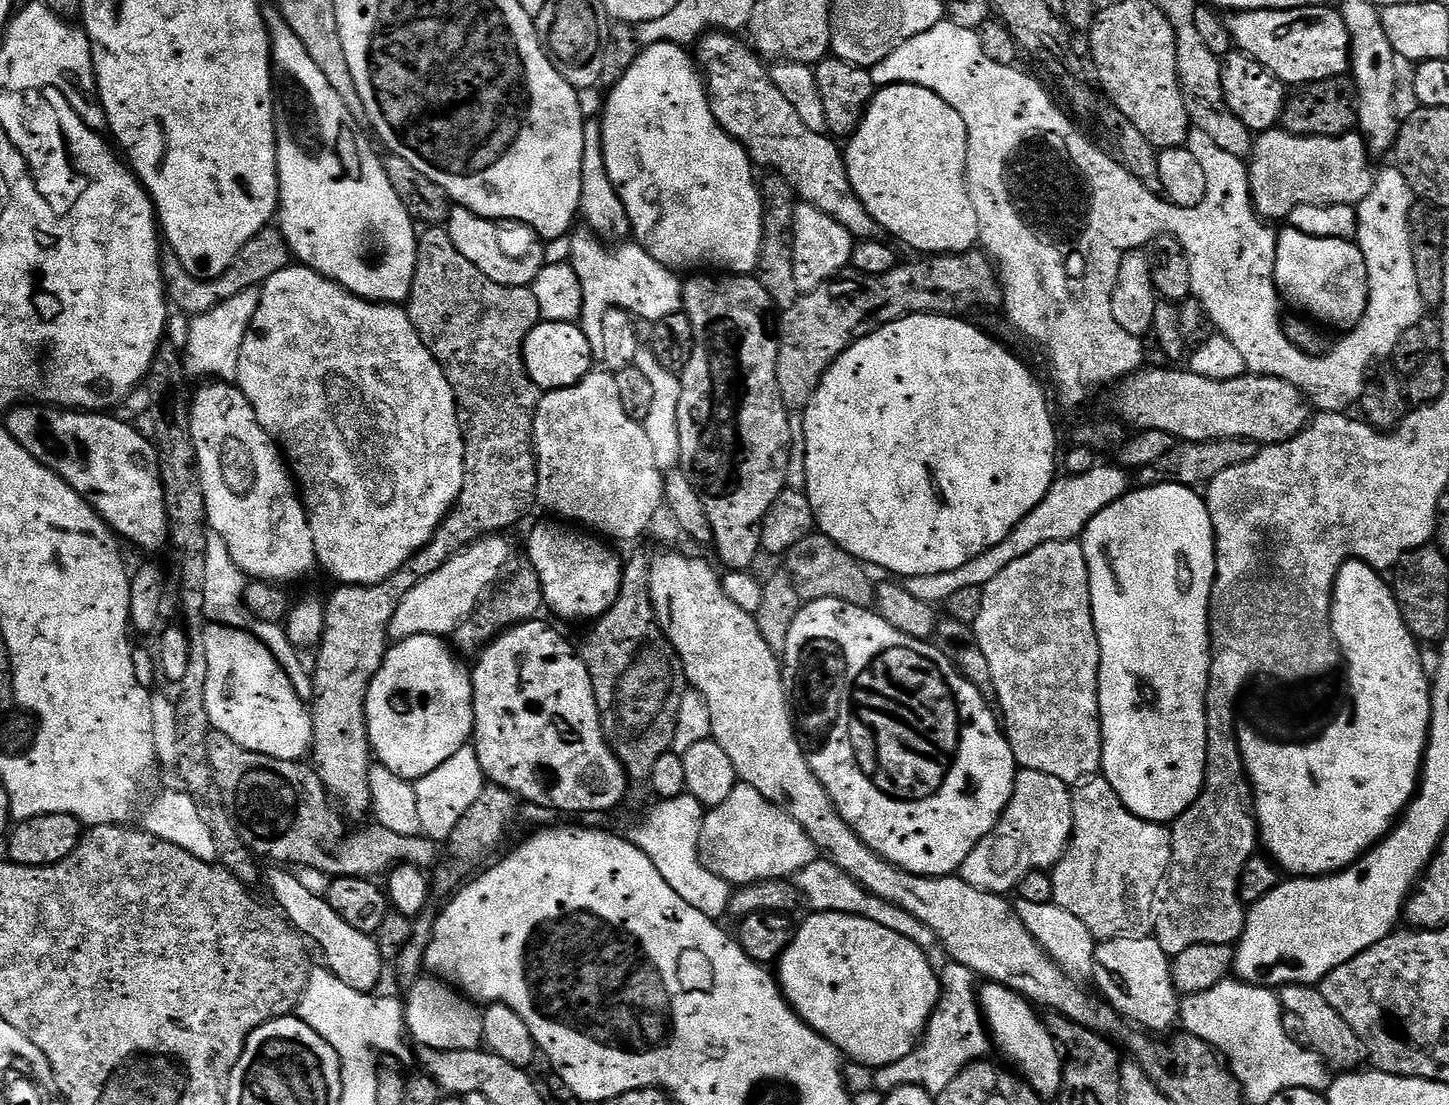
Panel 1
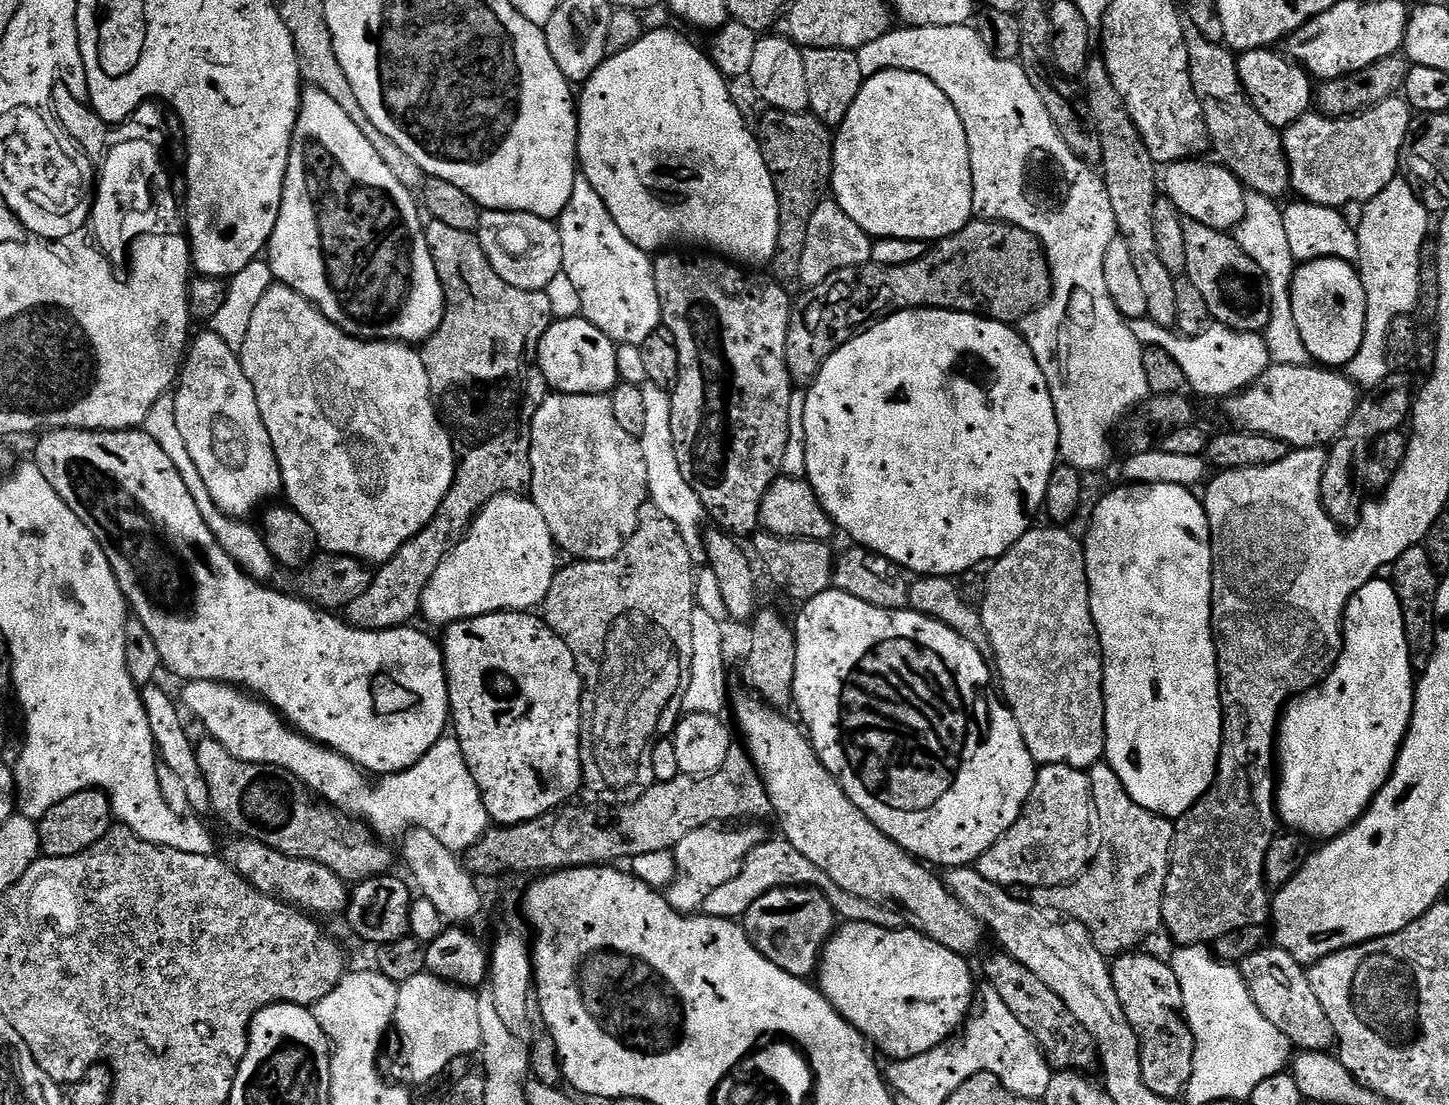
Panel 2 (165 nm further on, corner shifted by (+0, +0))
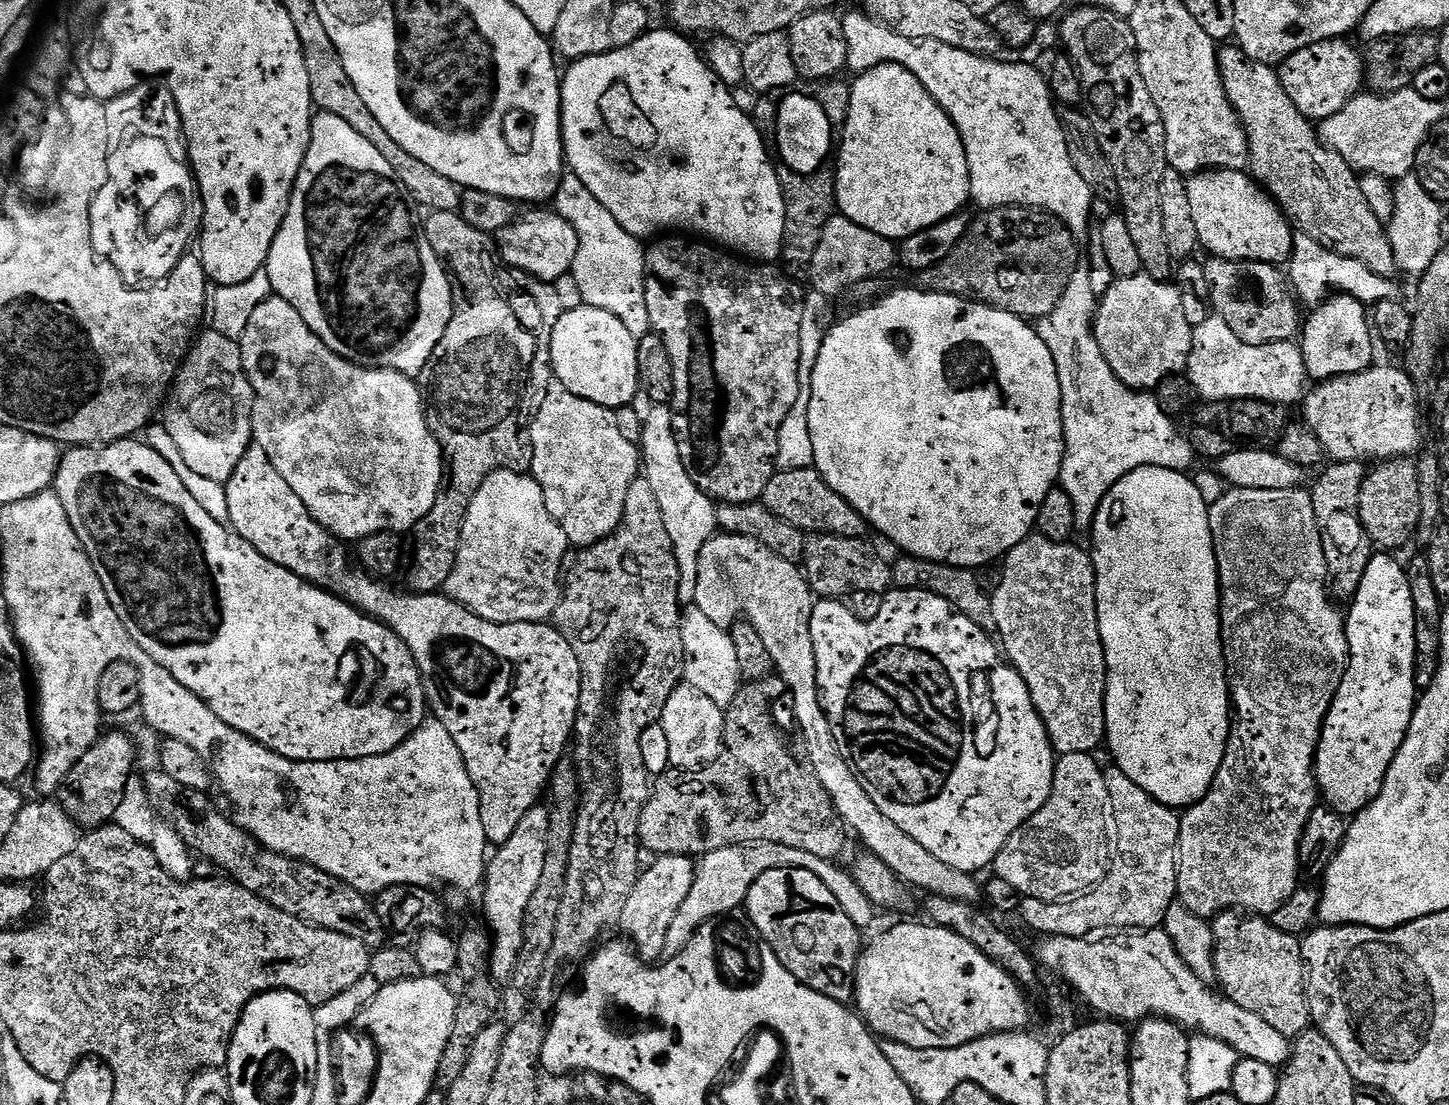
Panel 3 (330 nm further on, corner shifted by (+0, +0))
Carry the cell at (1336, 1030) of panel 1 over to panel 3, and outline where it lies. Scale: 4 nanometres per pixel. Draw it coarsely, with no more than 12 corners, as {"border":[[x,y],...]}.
{"border":[[1239,911],[1211,921],[1215,983],[1278,1034],[1309,1031],[1301,941]]}

